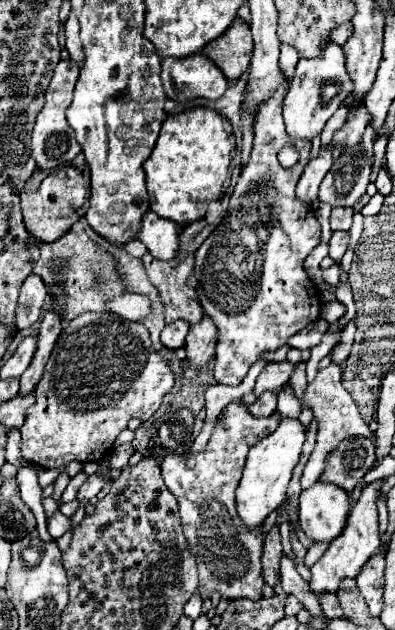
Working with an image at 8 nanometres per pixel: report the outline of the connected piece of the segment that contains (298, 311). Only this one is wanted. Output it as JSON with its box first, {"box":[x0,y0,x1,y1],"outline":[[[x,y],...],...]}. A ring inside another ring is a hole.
{"box":[195,82,321,386],"outline":[[[283,82],[265,102],[257,108],[255,120],[255,140],[247,166],[241,170],[235,192],[229,200],[227,218],[209,234],[209,238],[195,252],[195,278],[197,278],[197,294],[203,310],[219,328],[217,342],[217,362],[213,368],[215,380],[219,384],[239,386],[247,374],[247,370],[259,360],[259,354],[265,350],[277,350],[283,346],[293,334],[307,328],[311,322],[321,316],[321,298],[319,290],[307,276],[303,262],[311,254],[311,250],[321,242],[321,224],[315,218],[313,208],[307,202],[297,200],[295,186],[303,174],[305,164],[311,158],[311,140],[293,138],[285,132],[281,106],[289,84]],[[293,144],[299,150],[299,162],[291,168],[283,168],[277,160],[277,152],[285,146]]]}

